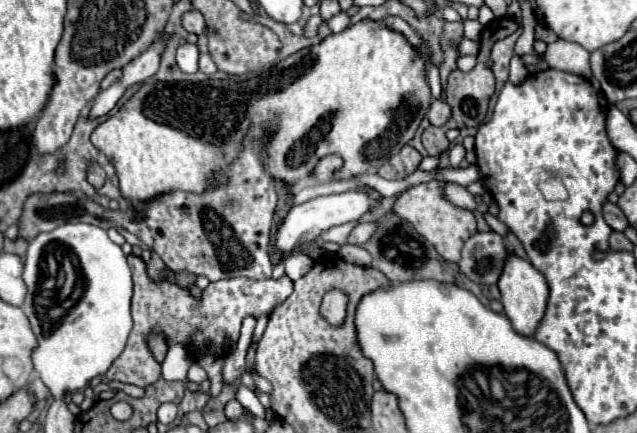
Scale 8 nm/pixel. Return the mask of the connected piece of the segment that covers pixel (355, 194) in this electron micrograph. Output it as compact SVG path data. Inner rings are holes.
M348 191L348 193L340 193L340 195L324 195L324 197L314 197L306 203L294 205L288 215L282 219L274 241L268 245L268 255L274 253L292 253L296 249L300 249L302 245L316 241L320 237L322 231L328 231L336 225L344 225L350 221L358 221L370 207L370 197L362 191Z

